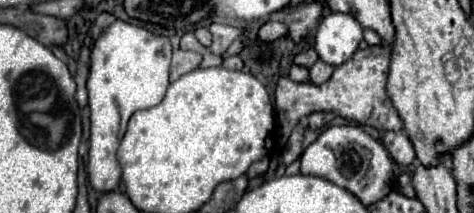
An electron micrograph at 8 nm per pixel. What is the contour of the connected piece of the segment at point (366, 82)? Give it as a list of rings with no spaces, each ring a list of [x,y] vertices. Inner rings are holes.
[[[368,46],[368,56],[364,58],[350,58],[344,64],[336,66],[334,74],[330,76],[330,80],[326,80],[324,84],[316,86],[312,82],[294,82],[288,76],[278,80],[276,86],[276,136],[278,142],[284,144],[284,140],[288,140],[290,132],[294,130],[294,126],[310,116],[312,112],[334,112],[346,120],[364,124],[364,126],[374,126],[382,132],[386,130],[402,130],[402,120],[398,116],[398,112],[394,110],[388,94],[386,94],[386,78],[388,78],[388,64],[390,64],[390,52],[384,50],[382,46]]]

